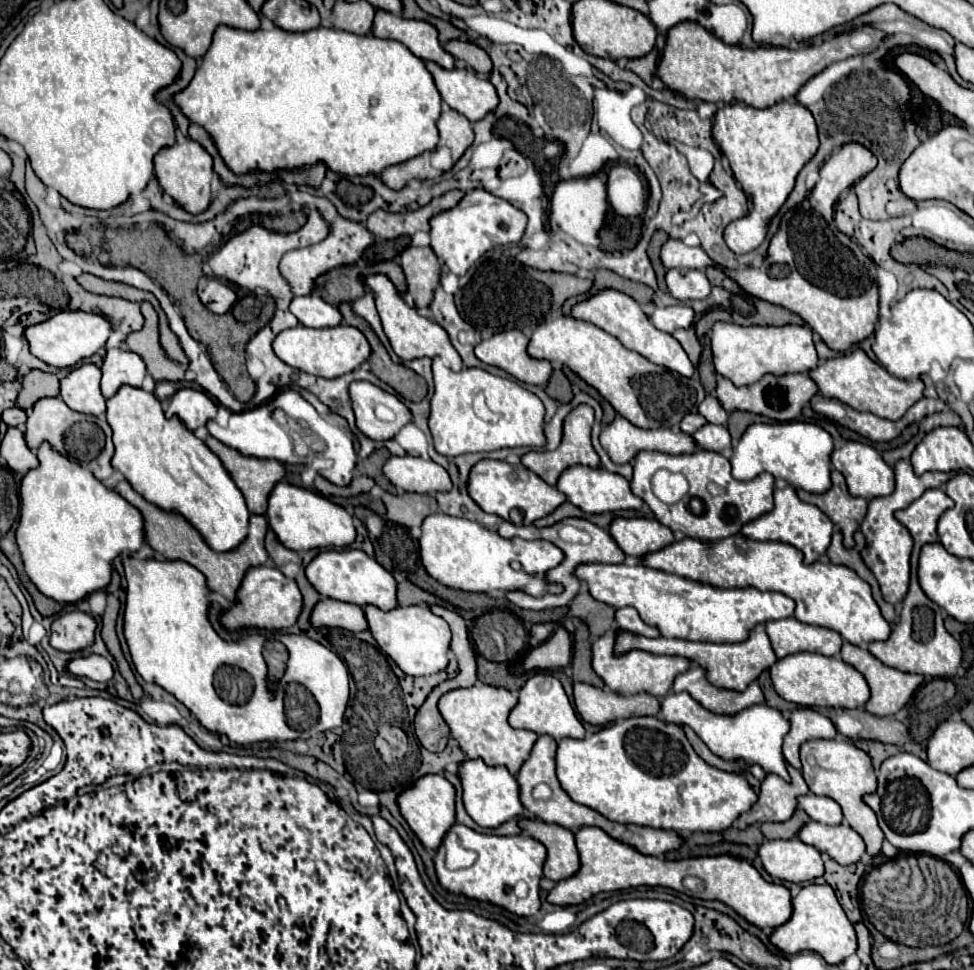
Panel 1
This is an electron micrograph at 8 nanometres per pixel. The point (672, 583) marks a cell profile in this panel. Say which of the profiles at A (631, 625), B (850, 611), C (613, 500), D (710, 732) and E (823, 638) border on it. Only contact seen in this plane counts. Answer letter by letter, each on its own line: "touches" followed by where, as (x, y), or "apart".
A: touches (641, 619)
B: touches (720, 586)
C: apart
D: apart
E: touches (779, 619)

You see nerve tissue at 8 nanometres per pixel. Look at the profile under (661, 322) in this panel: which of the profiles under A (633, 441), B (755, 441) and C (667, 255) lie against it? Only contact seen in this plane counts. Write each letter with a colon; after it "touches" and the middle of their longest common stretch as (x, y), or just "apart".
A: apart
B: apart
C: apart

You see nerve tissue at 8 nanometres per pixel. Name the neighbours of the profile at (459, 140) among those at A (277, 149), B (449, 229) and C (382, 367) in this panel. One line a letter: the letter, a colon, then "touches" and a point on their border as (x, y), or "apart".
A: touches (437, 121)
B: apart
C: apart

